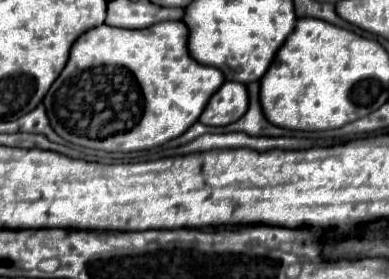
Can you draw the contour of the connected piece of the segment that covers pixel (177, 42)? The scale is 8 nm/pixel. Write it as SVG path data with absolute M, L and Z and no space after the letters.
M163 21L147 29L119 29L105 23L83 33L71 47L71 57L47 91L43 105L53 131L65 141L99 151L143 151L183 135L203 113L211 95L223 85L219 69L197 63L187 49L189 27L183 21Z

